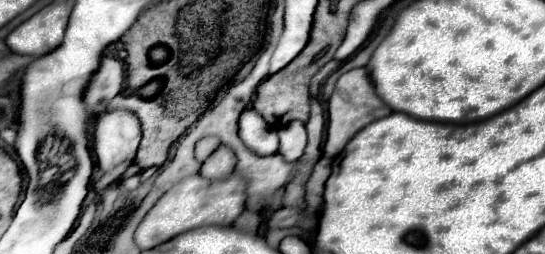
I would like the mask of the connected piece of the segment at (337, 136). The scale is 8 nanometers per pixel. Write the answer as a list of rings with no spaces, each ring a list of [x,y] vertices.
[[[352,69],[346,71],[334,87],[334,93],[328,101],[328,137],[326,137],[326,145],[324,145],[324,155],[326,157],[336,157],[344,145],[368,123],[382,119],[386,115],[390,115],[392,109],[388,105],[382,103],[382,99],[374,93],[374,87],[370,83],[370,77],[366,73],[366,69]]]

